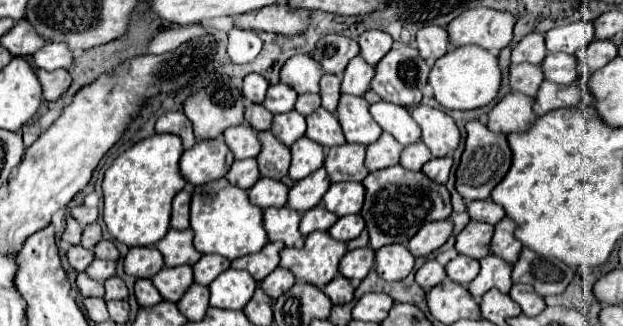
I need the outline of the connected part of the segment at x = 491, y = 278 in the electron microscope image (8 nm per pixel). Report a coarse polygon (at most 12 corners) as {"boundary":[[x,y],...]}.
{"boundary":[[495,255],[481,261],[479,275],[469,283],[475,301],[491,287],[511,289],[511,265]]}

